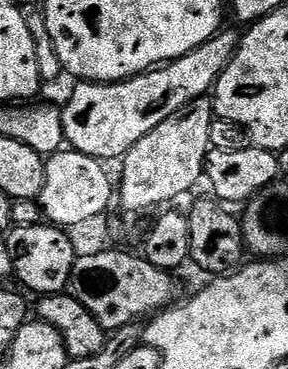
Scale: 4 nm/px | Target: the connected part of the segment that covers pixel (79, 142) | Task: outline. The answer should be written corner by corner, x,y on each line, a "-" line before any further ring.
220,28
201,47
189,51
176,61
169,61
139,73
125,81
83,81
71,93
67,106
62,106
64,142
76,153
97,157
100,161
124,158
157,123
165,123
169,115
181,111
190,101
208,96
219,77
229,67
239,50
240,30

